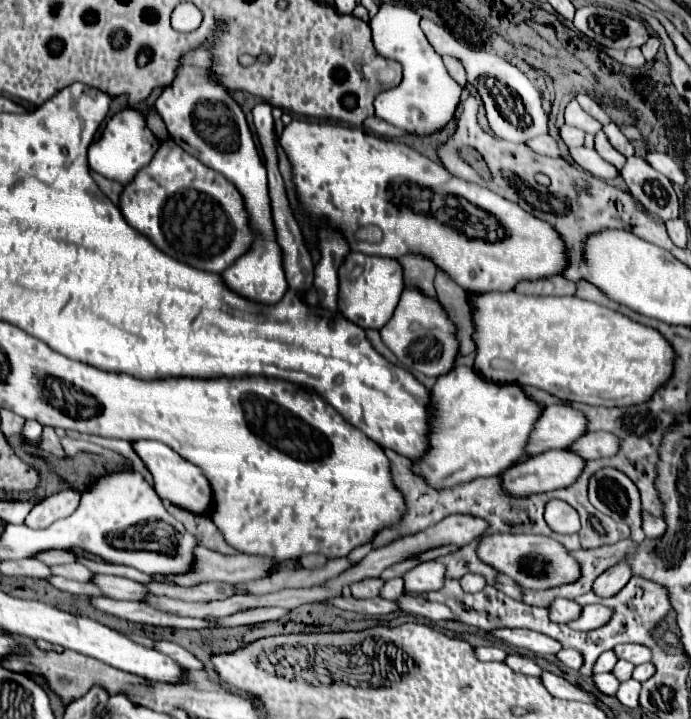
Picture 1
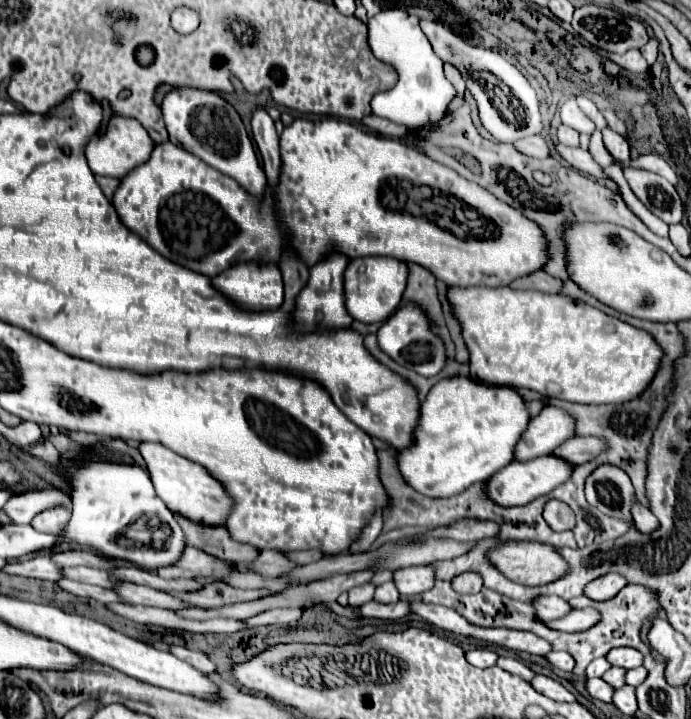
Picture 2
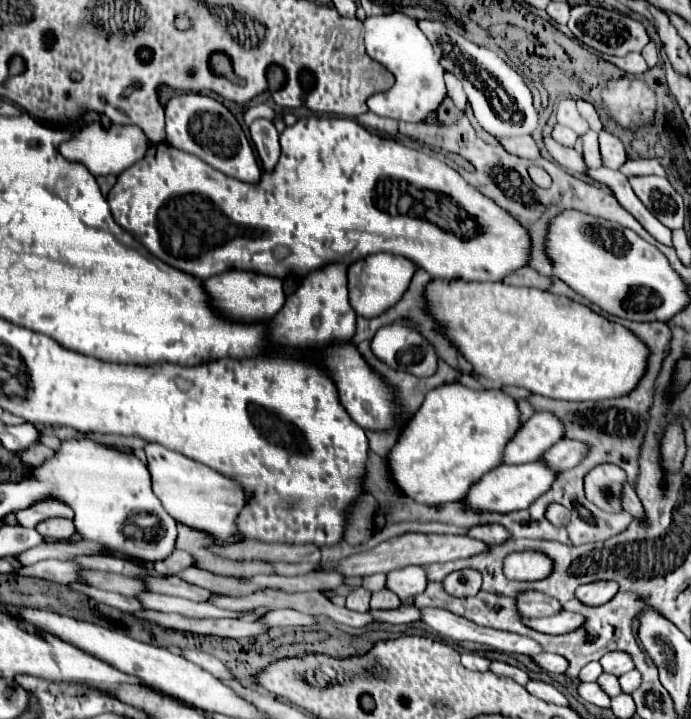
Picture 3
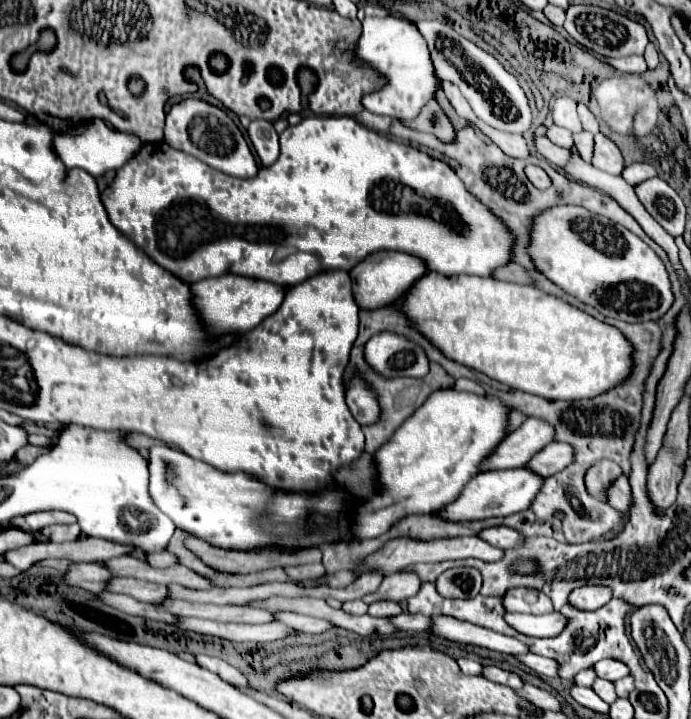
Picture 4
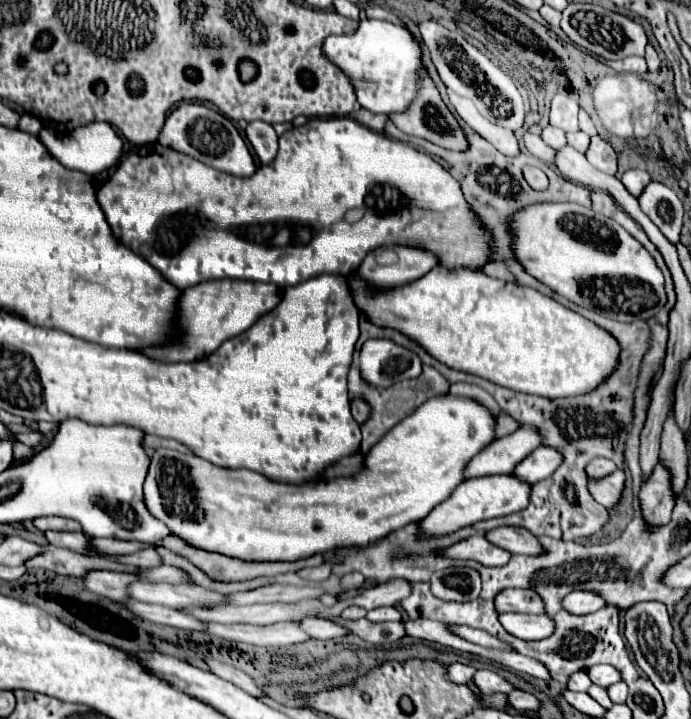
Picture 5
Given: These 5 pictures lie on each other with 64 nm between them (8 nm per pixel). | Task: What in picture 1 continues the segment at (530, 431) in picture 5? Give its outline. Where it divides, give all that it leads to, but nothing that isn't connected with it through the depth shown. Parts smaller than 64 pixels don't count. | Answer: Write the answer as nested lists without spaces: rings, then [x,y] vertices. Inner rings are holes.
[[[568,404],[548,406],[544,408],[540,420],[536,422],[526,454],[534,456],[546,450],[568,448],[586,432],[588,432],[588,418],[584,418],[580,410]]]

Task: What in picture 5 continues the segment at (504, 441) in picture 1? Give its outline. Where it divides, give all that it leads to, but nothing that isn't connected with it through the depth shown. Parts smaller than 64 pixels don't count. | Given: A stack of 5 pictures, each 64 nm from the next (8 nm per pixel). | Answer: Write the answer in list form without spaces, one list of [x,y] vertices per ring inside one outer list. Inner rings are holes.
[[[436,396],[426,400],[420,408],[416,408],[416,412],[412,412],[410,416],[406,416],[400,424],[396,424],[396,428],[392,428],[392,432],[388,432],[388,436],[384,436],[384,440],[380,440],[380,444],[376,444],[376,448],[372,448],[366,454],[366,468],[350,478],[336,478],[336,480],[318,480],[318,482],[308,482],[308,484],[282,484],[282,482],[274,482],[268,480],[262,474],[256,474],[252,470],[228,470],[228,468],[220,468],[214,466],[206,460],[200,460],[198,456],[190,454],[190,452],[178,452],[178,450],[168,450],[168,448],[158,448],[152,456],[152,464],[150,464],[150,472],[146,476],[146,484],[144,484],[144,498],[146,498],[146,506],[148,510],[160,518],[162,522],[168,524],[168,528],[172,530],[174,536],[184,538],[188,544],[196,546],[196,548],[204,548],[204,550],[212,550],[212,552],[220,552],[232,558],[242,558],[242,560],[300,560],[312,554],[322,554],[326,550],[332,548],[342,548],[342,546],[364,546],[368,542],[374,542],[386,534],[390,534],[392,530],[398,530],[410,522],[418,522],[424,516],[428,516],[428,512],[432,512],[432,508],[436,508],[436,504],[444,502],[454,488],[458,488],[464,482],[464,470],[468,466],[468,462],[482,452],[486,446],[490,446],[496,440],[496,416],[492,416],[492,412],[488,412],[488,408],[476,404],[474,400],[468,400],[464,396]]]

